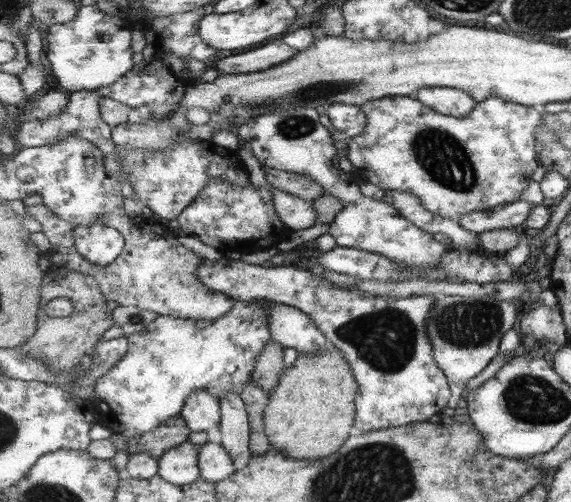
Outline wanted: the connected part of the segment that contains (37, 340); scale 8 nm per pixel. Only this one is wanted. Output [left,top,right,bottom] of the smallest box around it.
[18,269,115,373]

